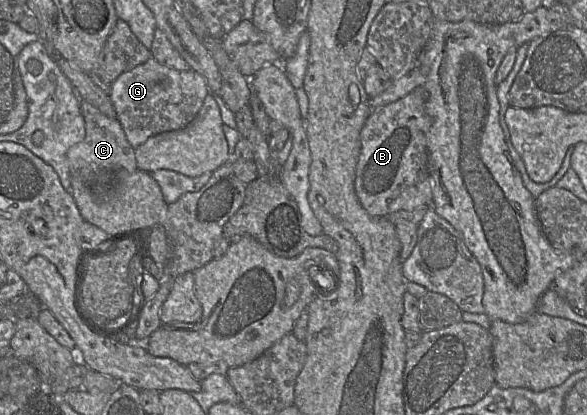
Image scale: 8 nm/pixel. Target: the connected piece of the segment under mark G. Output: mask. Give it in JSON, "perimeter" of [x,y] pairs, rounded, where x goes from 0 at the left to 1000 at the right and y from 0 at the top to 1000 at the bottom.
{"perimeter":[[[259,135],[249,149],[210,173],[182,214],[198,267],[198,287],[204,294],[215,333],[227,357],[233,357],[257,328],[317,306],[337,275],[349,234],[359,224],[349,188],[337,173],[327,166],[298,169],[271,152]]]}

